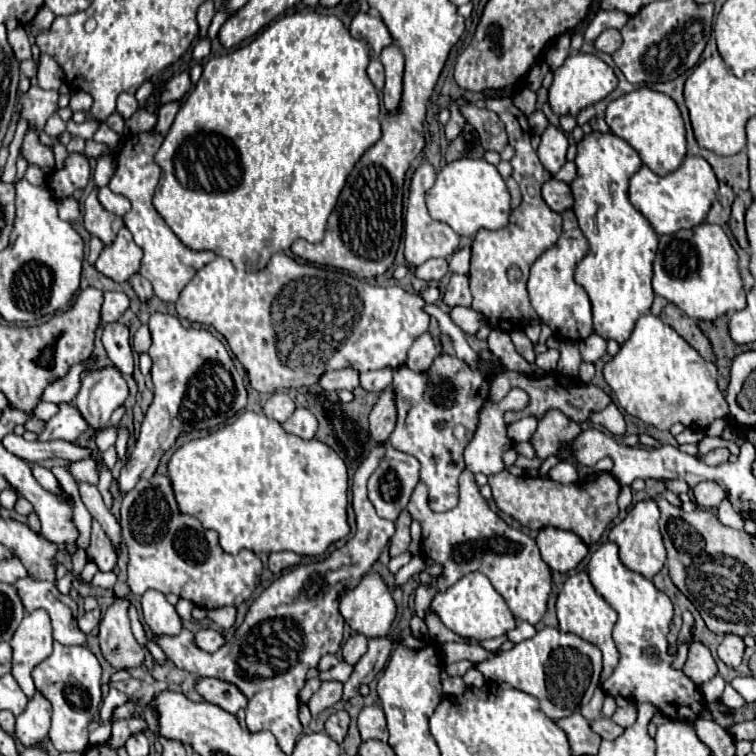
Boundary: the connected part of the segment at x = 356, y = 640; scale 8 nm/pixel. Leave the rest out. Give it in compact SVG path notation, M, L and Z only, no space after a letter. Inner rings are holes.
M353 635L343 645L343 659L351 665L355 665L365 653L367 653L367 637L365 635Z

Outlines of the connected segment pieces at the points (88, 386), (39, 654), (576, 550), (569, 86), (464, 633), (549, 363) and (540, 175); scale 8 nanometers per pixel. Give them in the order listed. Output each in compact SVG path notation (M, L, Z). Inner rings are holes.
M105 367L103 371L83 373L81 391L75 397L75 407L81 417L89 423L93 435L101 433L117 407L127 399L127 383L115 367Z
M37 609L33 613L27 613L17 627L11 647L13 647L13 677L27 695L27 699L33 699L35 685L31 679L31 671L37 663L47 659L51 655L53 645L53 629L51 619L45 609Z
M545 527L537 535L537 545L543 561L559 571L567 573L577 567L577 563L587 555L587 545L571 531Z
M575 53L553 73L553 85L549 87L549 105L555 115L577 117L581 109L605 99L615 87L617 75L605 61L601 61L597 55Z
M475 571L465 575L461 581L451 585L447 591L437 591L431 601L431 611L441 619L441 623L453 633L469 639L493 639L505 635L515 627L515 617L511 615L505 599L493 589L491 581Z
M549 349L547 353L537 355L537 359L535 359L537 367L541 367L541 369L545 369L545 371L555 371L557 361L559 361L559 351L557 351L557 349Z
M509 97L503 99L487 99L487 109L495 111L499 119L505 123L509 133L509 145L515 147L513 179L519 183L523 201L517 209L511 211L509 225L497 231L481 229L471 245L471 293L473 293L473 309L487 319L491 329L523 329L531 319L537 317L535 309L529 303L527 295L527 277L535 259L545 253L561 235L561 215L551 211L547 203L541 199L541 185L551 179L551 173L541 165L537 151L531 147L531 127L527 117L513 105Z

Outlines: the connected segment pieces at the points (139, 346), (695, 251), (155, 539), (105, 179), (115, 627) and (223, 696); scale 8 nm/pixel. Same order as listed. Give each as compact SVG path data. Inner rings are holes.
M141 325L133 335L133 351L137 351L137 353L147 351L149 345L151 345L151 333L149 333L147 325Z
M701 223L693 229L663 235L659 237L659 249L653 263L653 289L691 319L715 321L719 315L747 307L737 261L737 253L719 225Z
M153 475L151 479L141 479L135 485L135 489L123 497L119 523L123 529L125 547L129 551L127 585L137 595L143 595L147 589L155 589L165 595L175 593L177 597L201 605L203 609L217 609L225 605L239 607L243 601L251 597L251 593L259 585L259 577L263 571L261 559L247 549L236 555L225 553L219 545L219 537L213 531L207 531L195 517L179 511L167 475Z
M103 155L101 159L97 159L95 171L93 171L93 179L97 183L97 187L105 187L109 185L109 179L113 177L113 171L117 169L117 163L111 155Z
M115 599L99 625L103 657L117 669L139 667L145 659L145 651L131 633L127 607L129 607L127 599Z
M201 679L197 683L199 695L203 695L205 701L225 709L227 713L237 713L239 709L247 707L245 695L231 683L225 683L221 679Z

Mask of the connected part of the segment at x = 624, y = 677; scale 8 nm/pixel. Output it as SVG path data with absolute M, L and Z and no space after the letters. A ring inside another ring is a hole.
M603 543L589 559L587 575L595 591L617 611L619 619L613 629L613 641L619 651L619 665L613 675L603 683L603 691L611 697L625 697L637 703L653 703L657 709L675 721L695 721L705 709L699 687L683 673L671 669L673 655L667 653L669 621L673 605L669 597L659 591L649 579L627 569L617 555L615 543Z

